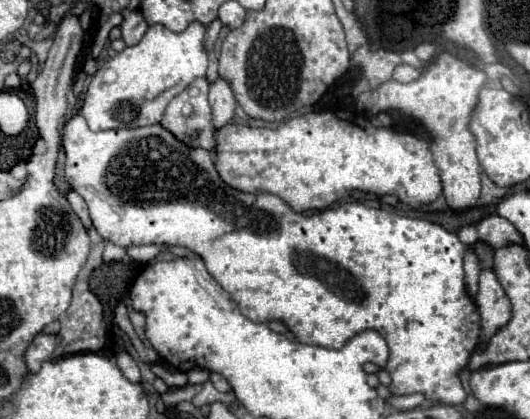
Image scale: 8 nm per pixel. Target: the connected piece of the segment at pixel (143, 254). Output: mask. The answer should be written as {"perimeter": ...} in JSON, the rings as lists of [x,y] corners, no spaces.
{"perimeter":[[[142,245],[142,247],[128,247],[126,251],[128,251],[128,255],[130,255],[132,261],[136,261],[136,263],[148,263],[148,261],[152,261],[154,255],[156,255],[158,251],[162,251],[162,249],[164,249],[164,247]]]}

